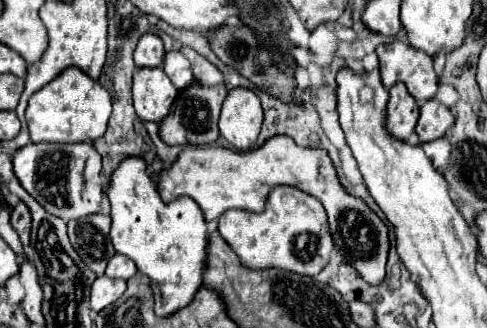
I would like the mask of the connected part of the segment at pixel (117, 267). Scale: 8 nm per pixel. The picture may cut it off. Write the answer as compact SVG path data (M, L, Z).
M119 253L109 259L109 265L105 269L107 277L111 277L111 279L125 279L125 281L131 279L135 273L137 273L135 263L131 259L127 259L125 255L119 255Z

